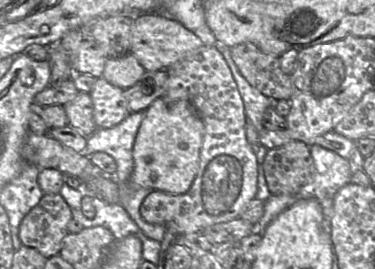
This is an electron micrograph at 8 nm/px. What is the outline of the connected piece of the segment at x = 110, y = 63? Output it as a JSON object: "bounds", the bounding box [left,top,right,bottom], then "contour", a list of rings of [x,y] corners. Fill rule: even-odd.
{"bounds":[102,53,145,90],"contour":[[[131,53],[108,58],[102,78],[123,90],[131,88],[145,73],[145,69]]]}

